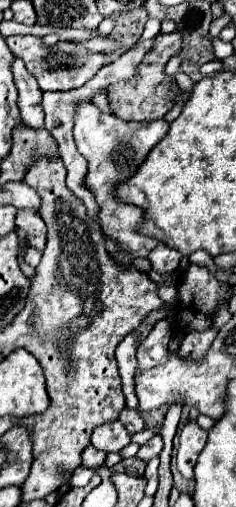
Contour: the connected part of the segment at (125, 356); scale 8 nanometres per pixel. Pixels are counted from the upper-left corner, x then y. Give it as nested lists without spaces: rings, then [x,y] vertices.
[[[128,335],[116,349],[116,361],[120,369],[120,377],[124,383],[124,395],[126,405],[132,409],[138,409],[138,397],[134,393],[134,371],[136,371],[136,349],[138,341],[134,335]]]

